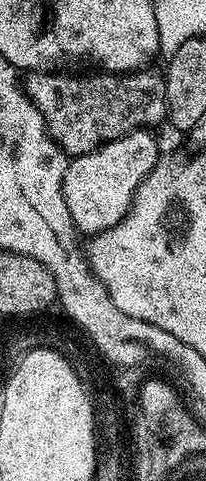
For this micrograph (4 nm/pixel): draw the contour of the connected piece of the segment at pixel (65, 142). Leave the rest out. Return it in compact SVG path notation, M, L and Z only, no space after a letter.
M154 67L136 69L132 73L91 72L91 77L69 77L66 71L30 71L25 74L24 88L32 103L44 115L44 123L52 139L70 157L79 157L120 139L137 129L150 129L167 120L166 79Z

